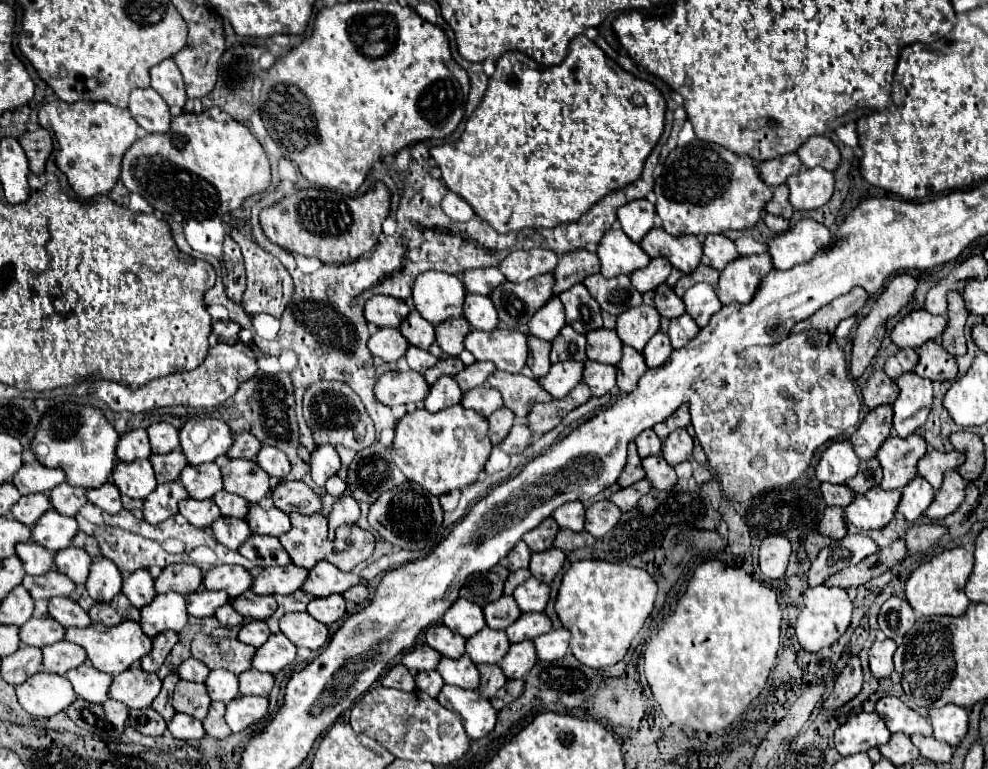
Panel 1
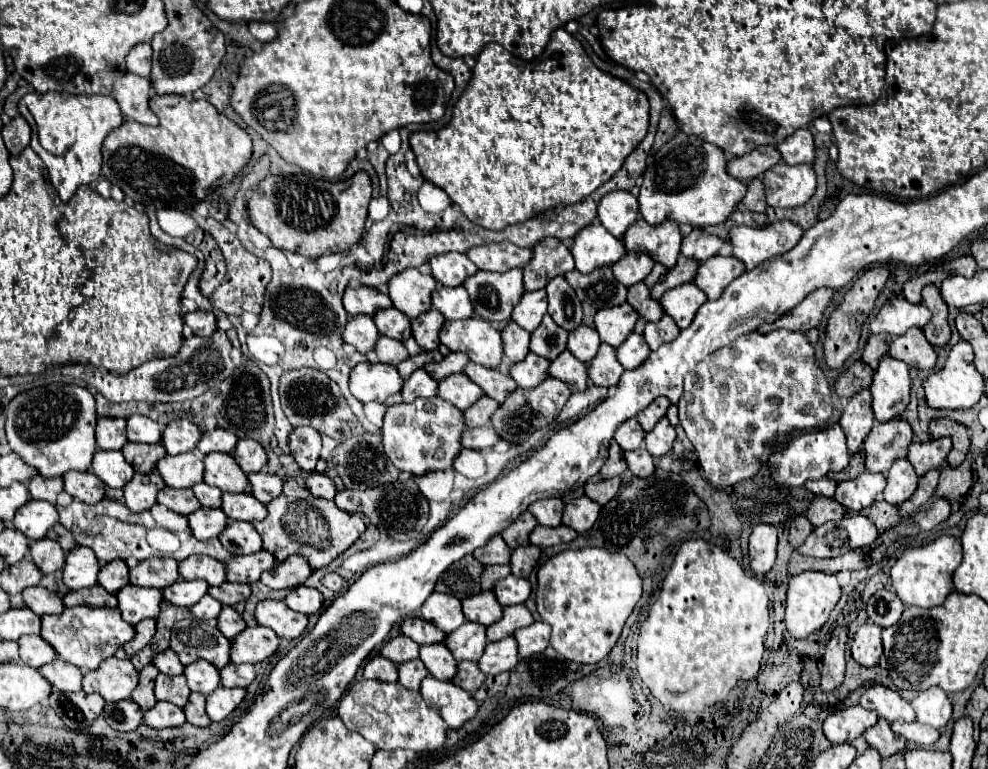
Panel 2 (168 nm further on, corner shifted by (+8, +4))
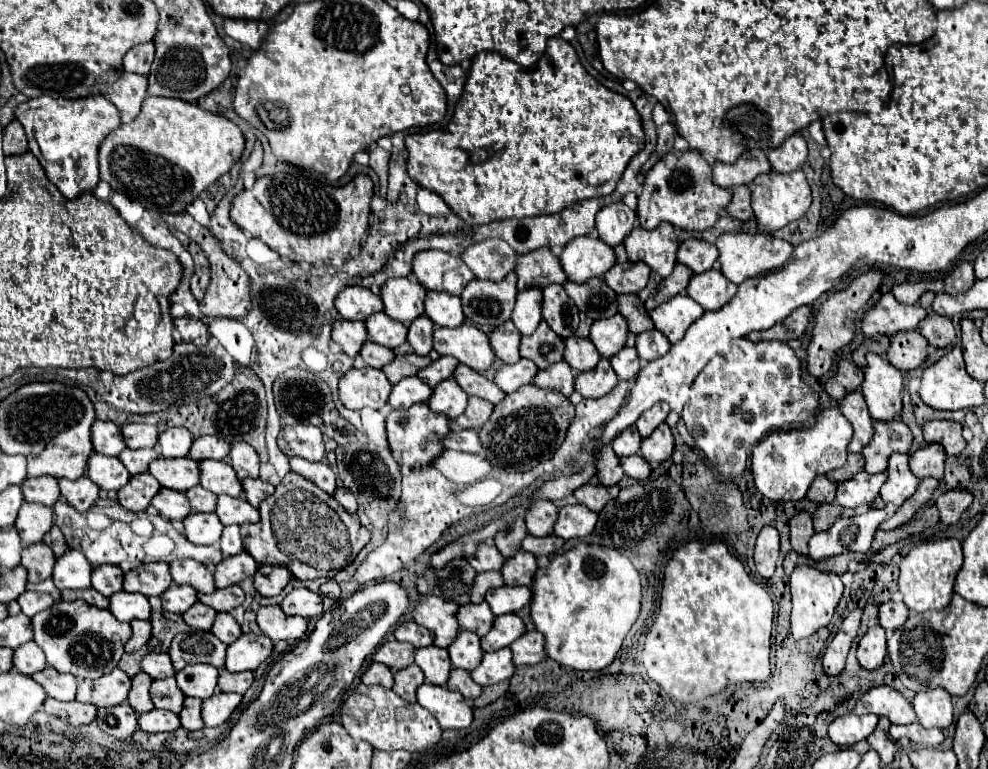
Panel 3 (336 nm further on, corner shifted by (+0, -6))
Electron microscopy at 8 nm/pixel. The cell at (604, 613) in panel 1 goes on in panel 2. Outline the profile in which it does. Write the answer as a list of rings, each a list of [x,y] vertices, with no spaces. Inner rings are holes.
[[[583,547],[583,549],[565,549],[553,557],[549,557],[537,571],[537,591],[535,603],[537,613],[545,623],[553,627],[551,631],[551,647],[561,653],[561,657],[575,663],[597,663],[609,655],[613,645],[617,643],[621,629],[631,615],[635,603],[641,597],[641,577],[633,563],[621,553],[609,553],[601,547]]]

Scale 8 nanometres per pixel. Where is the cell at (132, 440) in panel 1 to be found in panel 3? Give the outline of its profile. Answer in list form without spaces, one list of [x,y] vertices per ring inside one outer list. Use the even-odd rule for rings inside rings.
[[[95,421],[91,429],[93,447],[101,455],[119,455],[125,449],[125,441],[121,439],[121,429],[111,421]]]

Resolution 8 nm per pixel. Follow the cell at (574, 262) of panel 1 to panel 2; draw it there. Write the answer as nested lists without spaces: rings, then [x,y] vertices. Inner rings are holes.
[[[553,237],[541,239],[533,247],[533,257],[523,265],[523,285],[527,291],[543,289],[549,279],[573,271],[575,263],[569,249]]]

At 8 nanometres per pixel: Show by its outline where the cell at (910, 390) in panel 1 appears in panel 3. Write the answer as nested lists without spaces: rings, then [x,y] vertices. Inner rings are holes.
[[[867,353],[865,381],[861,385],[871,419],[873,421],[893,421],[901,417],[903,401],[903,375],[885,357]]]

